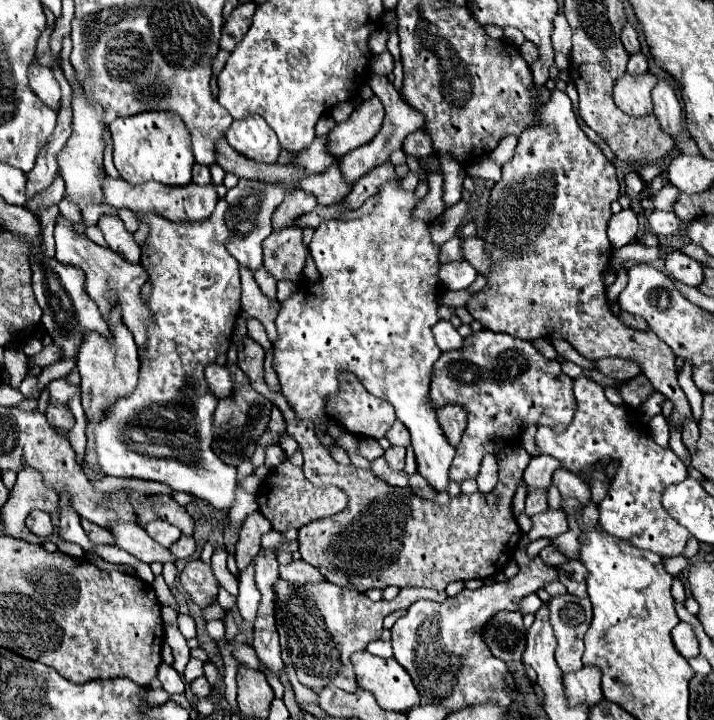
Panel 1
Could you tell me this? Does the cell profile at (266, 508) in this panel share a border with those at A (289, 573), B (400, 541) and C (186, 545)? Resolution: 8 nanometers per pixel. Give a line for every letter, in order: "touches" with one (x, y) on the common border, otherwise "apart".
A: apart
B: touches (325, 487)
C: apart

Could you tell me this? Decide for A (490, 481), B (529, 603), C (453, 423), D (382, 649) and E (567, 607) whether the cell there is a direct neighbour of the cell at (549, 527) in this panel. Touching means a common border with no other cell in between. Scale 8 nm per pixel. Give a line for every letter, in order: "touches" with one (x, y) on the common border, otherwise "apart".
A: apart
B: apart
C: apart
D: apart
E: apart

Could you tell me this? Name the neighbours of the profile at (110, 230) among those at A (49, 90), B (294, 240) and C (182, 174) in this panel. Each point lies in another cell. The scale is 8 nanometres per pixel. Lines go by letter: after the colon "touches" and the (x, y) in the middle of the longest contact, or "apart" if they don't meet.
A: apart
B: apart
C: apart

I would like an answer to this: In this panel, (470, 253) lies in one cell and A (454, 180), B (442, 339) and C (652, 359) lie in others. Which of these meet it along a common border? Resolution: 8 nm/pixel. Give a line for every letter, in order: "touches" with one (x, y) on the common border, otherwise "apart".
A: apart
B: apart
C: touches (486, 253)

